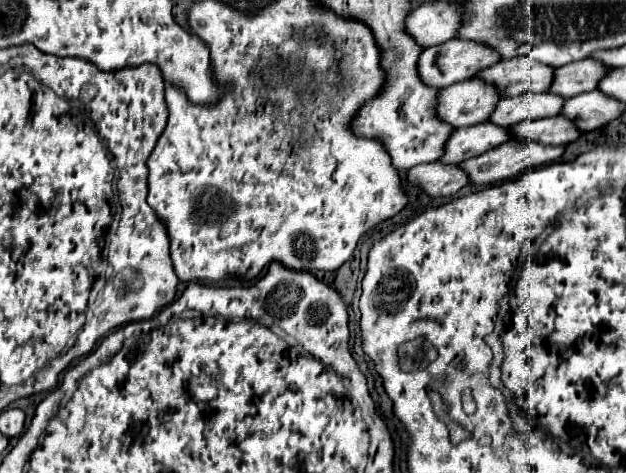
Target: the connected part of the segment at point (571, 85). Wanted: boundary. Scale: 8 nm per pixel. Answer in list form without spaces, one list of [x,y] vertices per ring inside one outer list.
[[[583,59],[565,67],[557,67],[549,93],[557,93],[569,99],[573,95],[593,91],[597,89],[597,83],[605,71],[609,71],[609,67],[605,67],[605,63],[597,63],[597,59]]]

